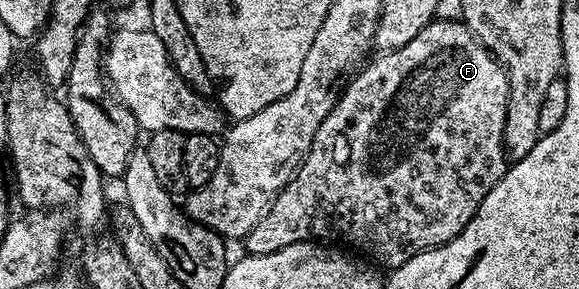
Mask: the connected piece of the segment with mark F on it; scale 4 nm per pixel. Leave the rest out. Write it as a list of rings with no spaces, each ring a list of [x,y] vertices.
[[[433,20],[429,26],[422,28],[422,32],[418,32],[418,36],[410,40],[410,44],[402,44],[402,48],[389,50],[376,56],[380,58],[374,59],[373,57],[351,79],[353,82],[348,87],[347,85],[343,87],[334,108],[326,116],[326,120],[322,120],[312,141],[310,152],[304,157],[303,164],[296,169],[294,177],[284,185],[280,195],[270,204],[262,220],[258,220],[258,224],[254,224],[254,228],[250,228],[250,232],[242,239],[242,246],[245,246],[248,254],[269,254],[299,242],[344,238],[346,245],[353,246],[354,249],[361,250],[364,254],[369,254],[373,258],[371,261],[377,267],[395,268],[406,264],[406,260],[422,252],[433,250],[436,246],[454,240],[466,228],[466,224],[476,215],[482,200],[490,192],[490,188],[498,184],[498,180],[510,165],[504,152],[504,125],[508,111],[508,73],[505,72],[497,58],[486,47],[480,45],[480,41],[468,31],[463,21],[440,21]]]

